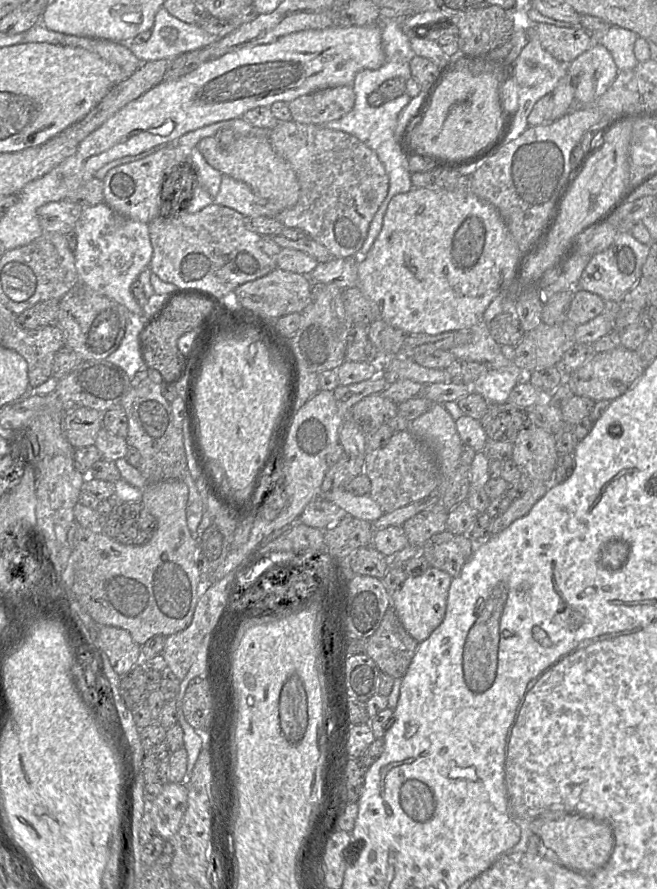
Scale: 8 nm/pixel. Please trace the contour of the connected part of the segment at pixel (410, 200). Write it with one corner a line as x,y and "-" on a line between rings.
413,188
406,193
396,194
388,204
384,214
381,230
371,249
365,256
360,256
357,264
357,285
364,296
378,309
378,319
398,328
406,334
425,333
437,335
443,332
470,329
482,322
483,313
490,303
505,290
512,279
520,249
511,236
497,210
487,202
479,199
470,190
446,191
427,188

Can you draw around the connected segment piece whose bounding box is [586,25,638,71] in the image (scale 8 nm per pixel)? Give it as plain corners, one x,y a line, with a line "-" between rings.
612,25
607,32
586,31
593,44
601,44
611,53
619,71
633,70
638,64
634,45
638,35
628,29

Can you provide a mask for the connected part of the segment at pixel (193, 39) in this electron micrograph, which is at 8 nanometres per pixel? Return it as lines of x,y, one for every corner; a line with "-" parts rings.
162,6
155,15
150,38
144,43
126,43
142,62
173,59
182,53
214,43
219,38
197,24
184,22

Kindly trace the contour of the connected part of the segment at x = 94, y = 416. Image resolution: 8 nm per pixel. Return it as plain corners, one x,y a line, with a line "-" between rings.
87,407
74,408
66,413
61,422
68,442
76,449
95,445
102,429
102,413

